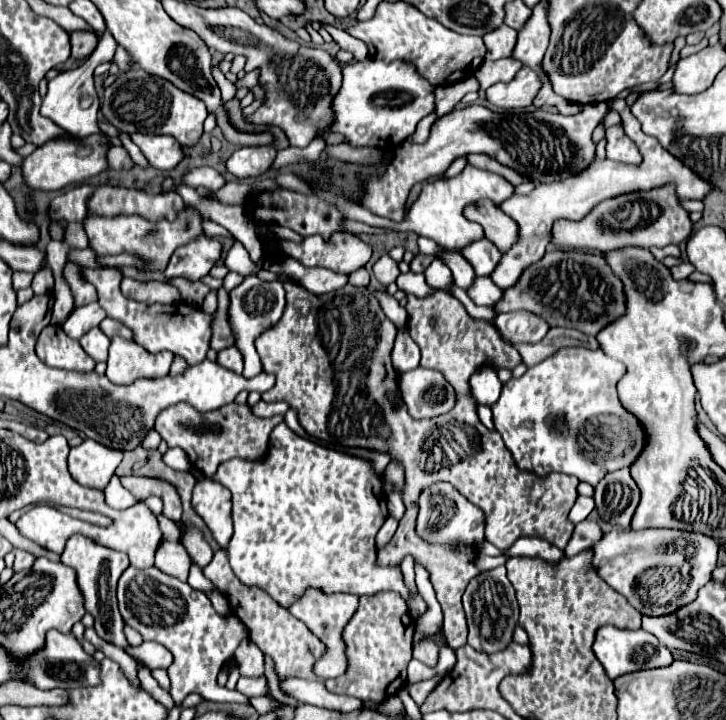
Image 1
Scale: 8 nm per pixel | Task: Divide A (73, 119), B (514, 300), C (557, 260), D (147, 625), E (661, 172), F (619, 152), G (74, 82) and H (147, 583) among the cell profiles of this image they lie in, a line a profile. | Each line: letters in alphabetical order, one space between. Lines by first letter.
A G
B C
D H
E
F

